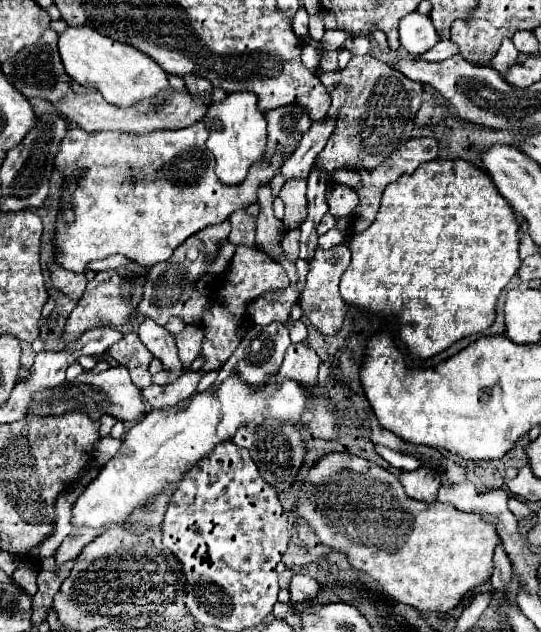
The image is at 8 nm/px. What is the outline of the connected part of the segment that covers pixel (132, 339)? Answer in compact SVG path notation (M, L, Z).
M126 333L122 341L118 341L118 345L112 345L104 355L116 359L122 367L126 367L132 375L132 381L136 381L140 389L152 385L152 373L148 371L152 353L146 349L146 345L142 345L138 333Z

